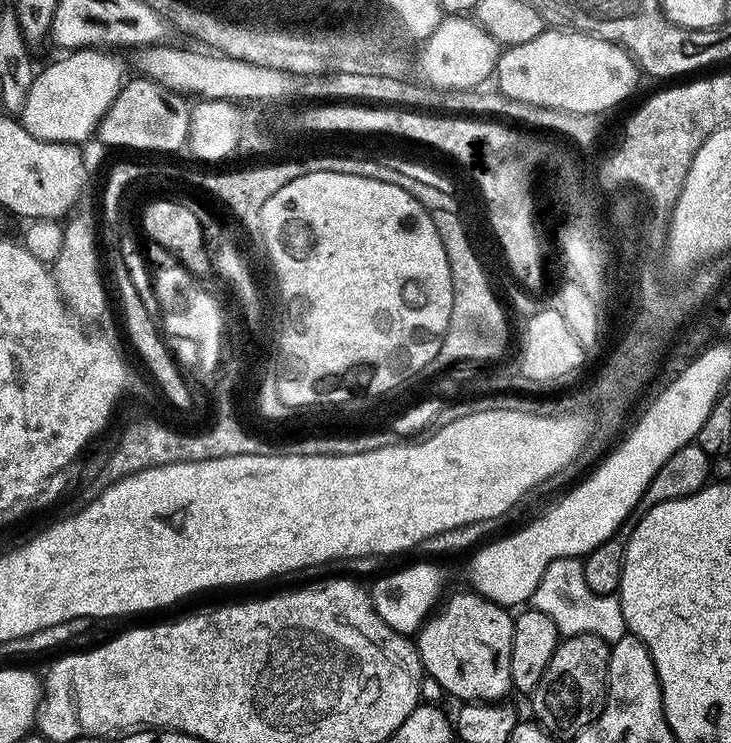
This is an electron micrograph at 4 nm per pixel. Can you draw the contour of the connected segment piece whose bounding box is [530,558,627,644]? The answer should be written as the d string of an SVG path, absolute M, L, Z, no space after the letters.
M564 558L552 561L546 568L544 580L535 588L531 605L554 621L557 631L564 636L590 633L609 644L616 643L626 635L627 628L622 618L619 597L594 594L586 586L583 561L578 558Z

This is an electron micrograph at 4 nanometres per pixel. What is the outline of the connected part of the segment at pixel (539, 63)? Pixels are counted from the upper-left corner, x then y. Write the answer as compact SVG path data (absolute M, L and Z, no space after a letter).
M545 29L538 38L507 48L499 55L494 71L497 91L510 99L546 109L603 115L635 90L640 77L631 53L610 41L588 32Z

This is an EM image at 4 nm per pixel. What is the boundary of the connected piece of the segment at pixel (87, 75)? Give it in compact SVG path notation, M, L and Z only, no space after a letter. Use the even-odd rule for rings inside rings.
M84 47L79 50L69 51L61 60L53 62L49 68L44 68L35 73L33 84L29 93L26 94L24 109L19 112L18 119L34 138L39 140L49 140L59 144L79 145L80 140L84 140L89 135L95 133L100 125L100 120L106 114L106 110L114 102L114 98L120 92L125 83L124 68L120 65L120 60L108 50L97 50L95 47Z

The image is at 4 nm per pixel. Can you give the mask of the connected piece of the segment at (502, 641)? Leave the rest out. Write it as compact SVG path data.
M465 590L457 596L445 599L425 620L420 631L415 633L414 643L420 656L420 667L432 675L432 680L440 688L445 688L460 702L500 702L507 692L513 691L511 680L511 648L514 638L514 616L505 605L495 604L477 592Z

